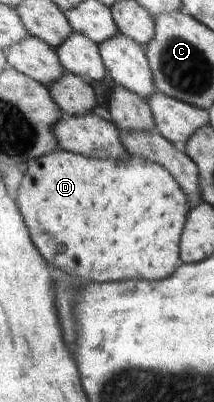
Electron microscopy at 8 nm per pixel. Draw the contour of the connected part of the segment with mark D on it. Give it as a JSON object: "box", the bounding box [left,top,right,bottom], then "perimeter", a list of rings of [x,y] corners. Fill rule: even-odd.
{"box":[17,147,189,281],"perimeter":[[[58,147],[55,151],[47,155],[29,160],[28,169],[24,173],[21,184],[18,189],[17,205],[20,206],[20,212],[24,216],[25,225],[32,232],[32,240],[35,242],[37,249],[44,256],[45,261],[49,265],[61,273],[69,274],[78,281],[125,281],[125,279],[161,279],[161,277],[169,277],[177,265],[179,265],[179,235],[185,223],[185,217],[189,213],[189,203],[183,187],[169,175],[169,171],[157,162],[146,161],[141,157],[126,156],[121,159],[101,159],[93,157],[85,157],[81,154],[69,152]],[[83,267],[89,271],[89,275],[93,277],[79,277],[79,273],[83,273]]]}

